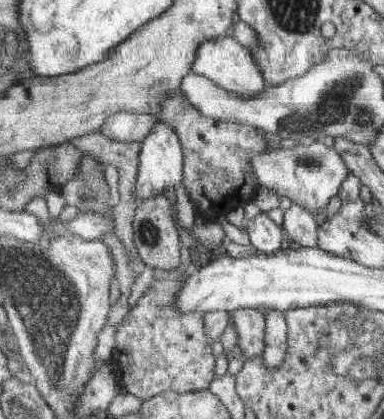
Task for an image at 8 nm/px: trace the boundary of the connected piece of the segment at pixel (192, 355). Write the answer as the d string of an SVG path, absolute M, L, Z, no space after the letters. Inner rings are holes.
M187 241L190 248L191 261L187 266L180 266L177 271L173 269L154 268L154 281L150 289L140 297L137 305L124 317L122 325L117 331L117 347L113 351L112 371L119 377L119 384L127 393L134 394L143 400L164 394L167 391L178 393L195 392L198 390L208 390L215 380L217 358L212 353L211 340L206 333L205 314L200 311L190 311L190 313L180 313L174 307L175 297L181 293L185 282L200 270L199 251L204 251L204 247L197 242Z

